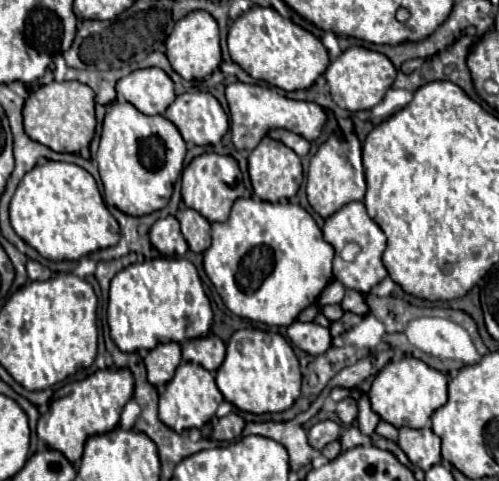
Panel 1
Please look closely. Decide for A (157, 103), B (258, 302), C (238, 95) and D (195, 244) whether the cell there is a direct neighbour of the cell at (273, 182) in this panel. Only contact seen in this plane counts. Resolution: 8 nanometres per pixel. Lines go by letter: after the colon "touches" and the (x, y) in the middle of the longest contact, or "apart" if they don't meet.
A: apart
B: touches (269, 201)
C: touches (257, 144)
D: apart

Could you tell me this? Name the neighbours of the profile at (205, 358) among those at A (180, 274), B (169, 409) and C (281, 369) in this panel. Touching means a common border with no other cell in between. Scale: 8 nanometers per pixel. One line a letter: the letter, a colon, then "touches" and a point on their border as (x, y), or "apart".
A: touches (197, 337)
B: touches (198, 364)
C: touches (223, 359)

